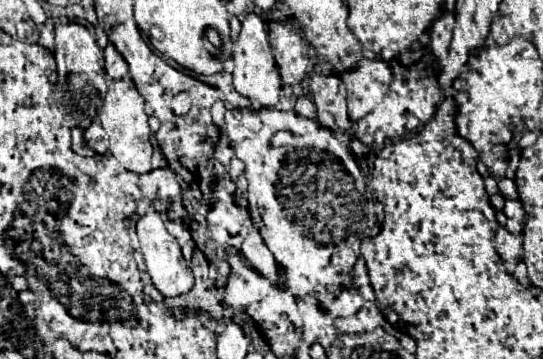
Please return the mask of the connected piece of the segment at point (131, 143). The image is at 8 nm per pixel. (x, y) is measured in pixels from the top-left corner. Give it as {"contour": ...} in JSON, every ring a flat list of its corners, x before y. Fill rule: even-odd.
{"contour":[[115,80,109,86,107,98,101,110,101,126,109,134,109,150,113,158,131,172,149,172,151,170,151,144,149,144,149,126,145,114,145,102,137,92,133,80]]}

